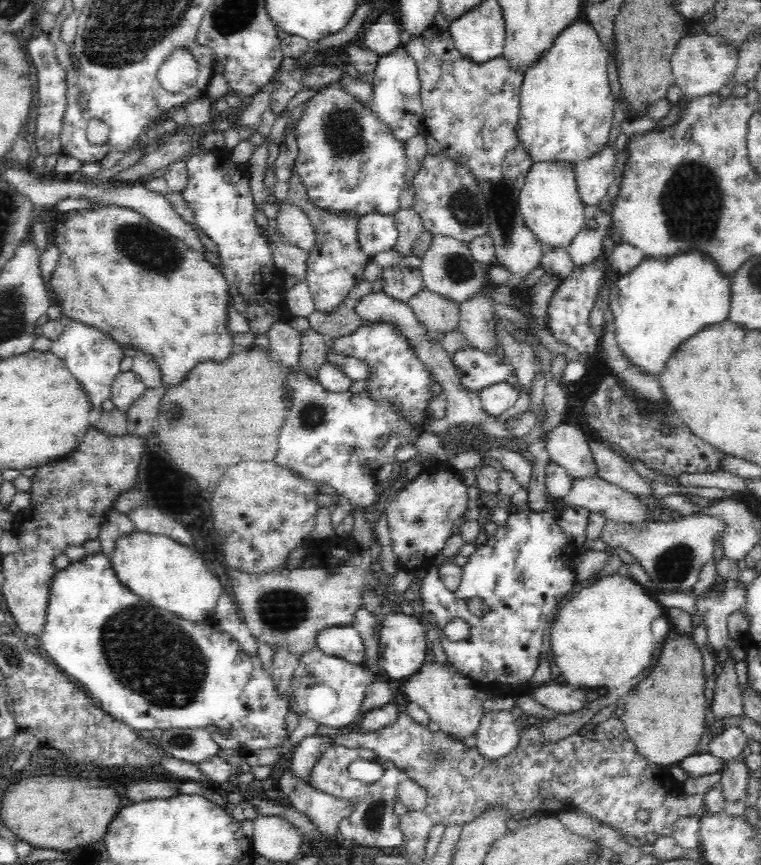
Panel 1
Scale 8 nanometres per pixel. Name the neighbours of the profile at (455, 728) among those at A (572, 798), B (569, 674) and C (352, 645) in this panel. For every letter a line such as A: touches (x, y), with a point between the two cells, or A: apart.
A: touches (444, 733)
B: apart
C: apart

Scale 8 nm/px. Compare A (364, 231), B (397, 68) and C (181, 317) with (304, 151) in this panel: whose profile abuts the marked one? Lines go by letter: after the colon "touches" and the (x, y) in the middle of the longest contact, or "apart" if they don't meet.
A: touches (376, 215)
B: touches (384, 126)
C: apart

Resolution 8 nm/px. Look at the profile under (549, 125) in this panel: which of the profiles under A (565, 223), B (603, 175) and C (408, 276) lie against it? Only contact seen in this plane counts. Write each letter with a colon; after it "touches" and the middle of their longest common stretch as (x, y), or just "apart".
A: touches (554, 161)
B: touches (593, 155)
C: apart

